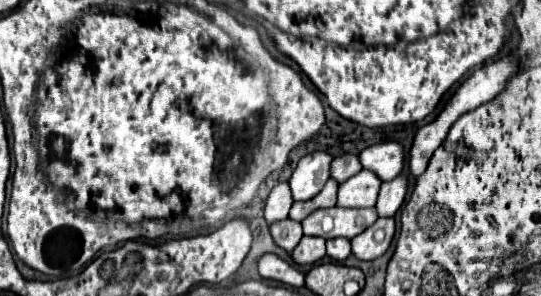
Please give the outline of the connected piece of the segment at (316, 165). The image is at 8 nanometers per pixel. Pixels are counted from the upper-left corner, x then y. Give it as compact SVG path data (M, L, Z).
M312 152L298 162L292 178L288 180L294 202L310 200L322 190L330 178L330 162L332 156L326 152Z

